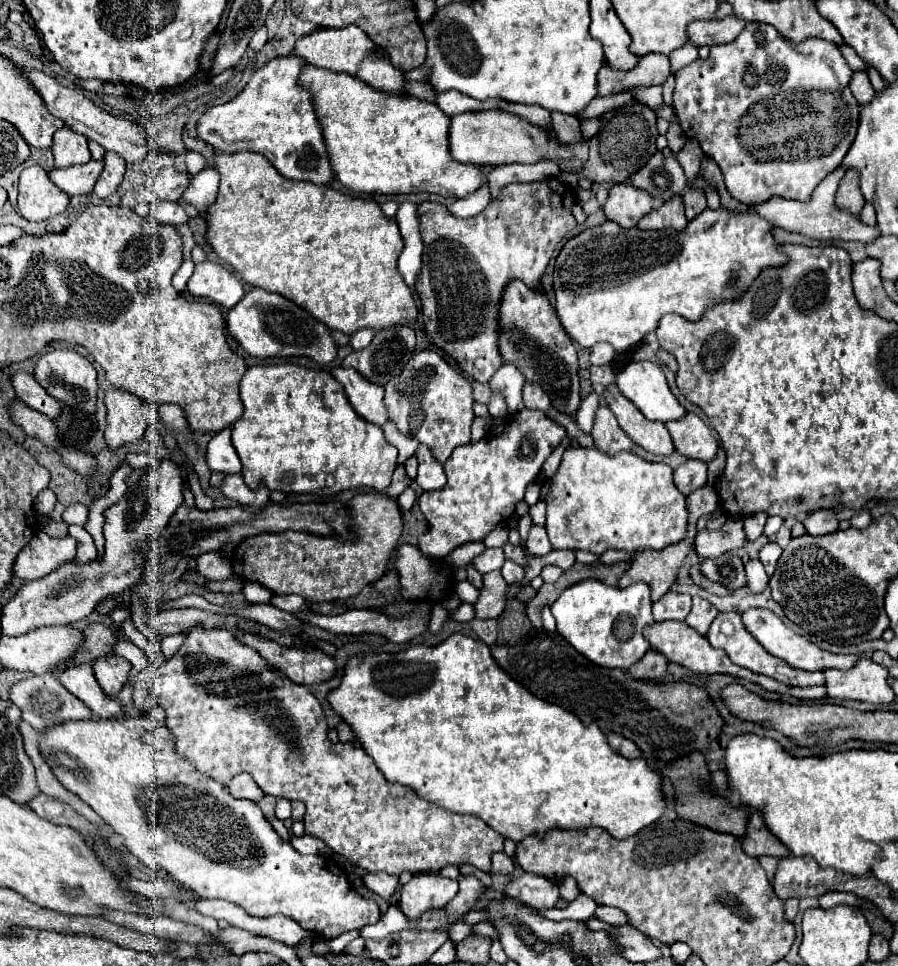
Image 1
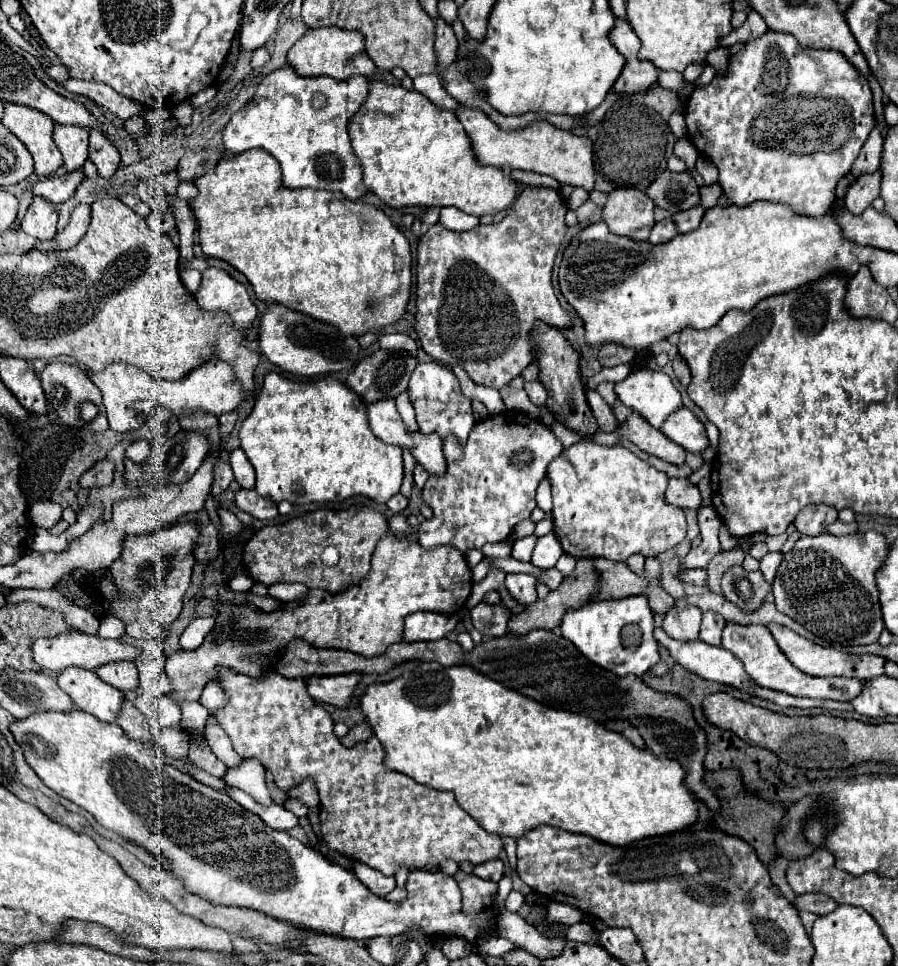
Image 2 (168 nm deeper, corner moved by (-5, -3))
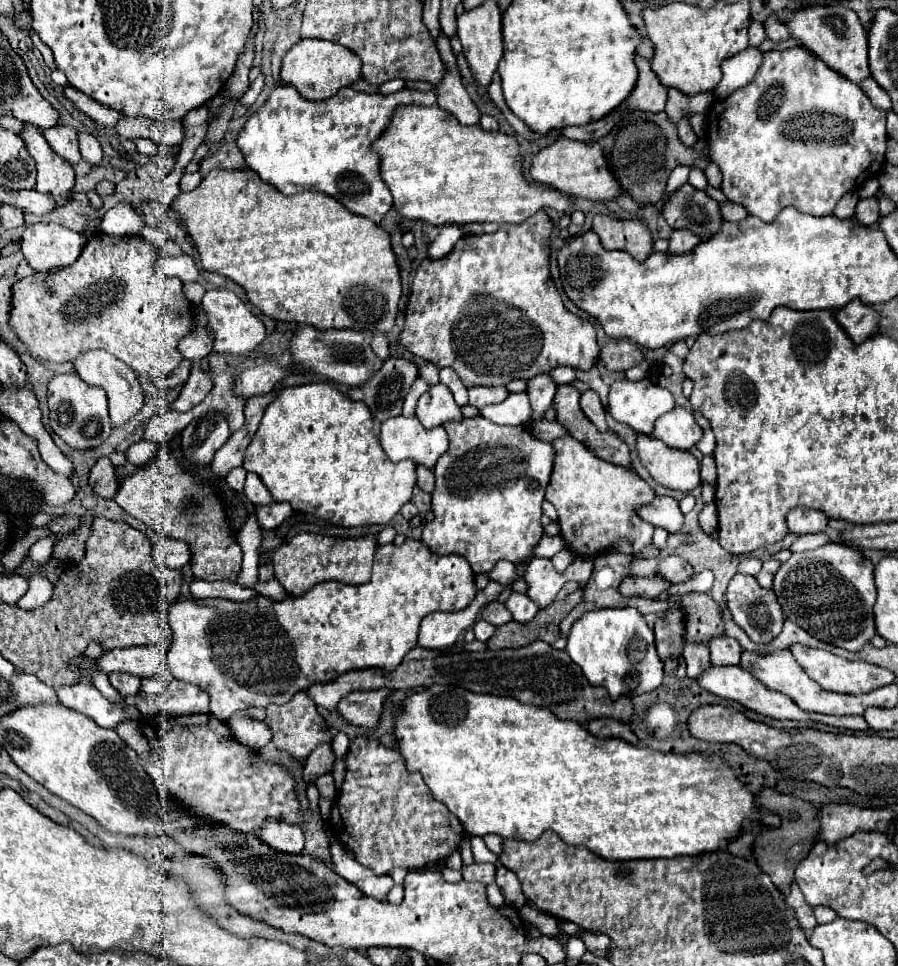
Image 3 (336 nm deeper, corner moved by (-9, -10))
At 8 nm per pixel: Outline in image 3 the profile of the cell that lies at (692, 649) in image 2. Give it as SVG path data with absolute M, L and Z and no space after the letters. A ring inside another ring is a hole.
M711 666L703 676L699 676L699 686L705 688L707 692L727 698L727 700L735 700L741 706L745 706L747 710L753 710L757 714L775 718L775 720L815 720L821 724L829 724L835 728L847 728L847 730L867 730L867 722L863 716L843 716L843 718L835 718L835 716L825 716L825 714L815 714L815 712L803 712L799 710L799 706L795 706L795 702L791 702L791 698L787 698L785 694L779 694L775 690L767 690L767 686L763 686L763 682L759 682L751 672L743 670L741 666Z

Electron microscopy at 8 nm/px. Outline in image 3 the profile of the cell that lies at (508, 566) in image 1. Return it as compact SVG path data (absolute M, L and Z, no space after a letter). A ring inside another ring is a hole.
M513 592L513 594L509 596L509 600L505 602L505 608L511 612L513 620L515 620L515 622L521 622L521 624L529 622L529 620L535 618L535 614L537 614L535 602L529 600L527 594L519 594L519 592Z

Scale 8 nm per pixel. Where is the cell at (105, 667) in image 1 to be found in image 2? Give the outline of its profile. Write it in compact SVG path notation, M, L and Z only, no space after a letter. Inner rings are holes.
M117 661L117 663L107 663L103 667L97 667L95 671L107 685L127 693L131 689L137 689L139 685L139 675L137 675L137 667L131 661Z

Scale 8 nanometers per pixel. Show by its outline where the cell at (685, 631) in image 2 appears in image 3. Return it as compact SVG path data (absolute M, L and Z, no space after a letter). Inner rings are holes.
M685 644L685 652L683 652L685 664L687 664L687 676L697 680L699 674L703 674L711 662L709 662L709 648L705 644Z

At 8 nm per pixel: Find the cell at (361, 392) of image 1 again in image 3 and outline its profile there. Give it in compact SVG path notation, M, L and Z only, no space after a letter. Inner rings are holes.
M395 416L381 426L381 446L391 462L411 458L417 464L433 468L439 456L447 450L449 440L441 426L427 430L417 418Z

